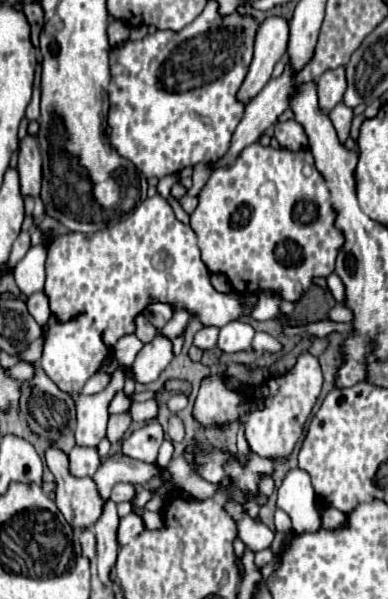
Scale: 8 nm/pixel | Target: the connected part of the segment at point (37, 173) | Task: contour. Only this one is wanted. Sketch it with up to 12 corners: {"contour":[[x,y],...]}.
{"contour":[[29,135],[19,145],[21,195],[37,199],[43,159]]}

